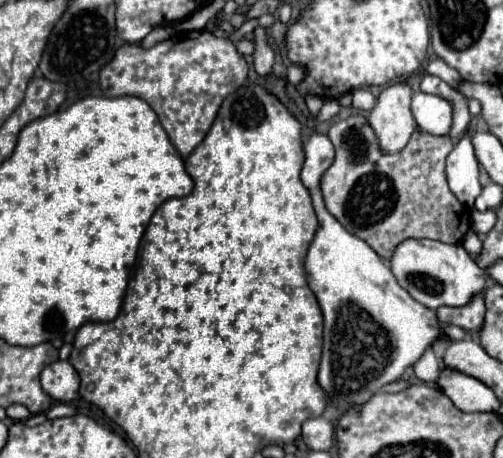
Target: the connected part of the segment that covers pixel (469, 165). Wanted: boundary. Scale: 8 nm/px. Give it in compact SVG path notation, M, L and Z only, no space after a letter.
M472 120L468 132L464 132L460 142L446 158L448 186L454 192L454 196L466 206L472 206L482 190L478 182L478 160L474 156L474 148L470 142L470 132L474 128L476 128L476 120Z

